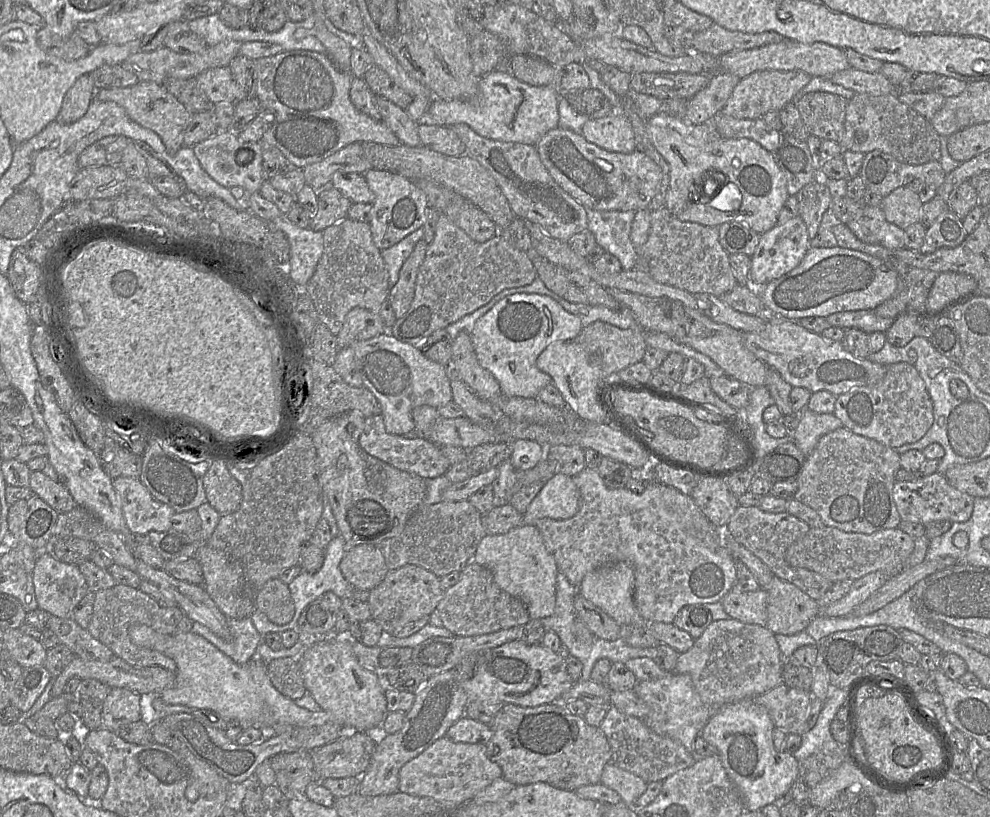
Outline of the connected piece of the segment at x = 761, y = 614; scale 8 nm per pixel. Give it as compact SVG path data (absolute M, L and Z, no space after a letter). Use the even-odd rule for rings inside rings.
M765 589L750 592L730 590L721 603L730 618L746 624L766 626L768 592Z

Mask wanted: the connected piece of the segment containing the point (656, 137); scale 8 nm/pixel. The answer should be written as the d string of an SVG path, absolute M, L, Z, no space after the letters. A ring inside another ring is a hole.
M646 122L647 134L654 147L669 165L669 185L665 207L681 221L696 222L705 226L720 226L729 221L742 222L759 234L772 229L778 223L778 215L789 193L786 177L777 165L772 153L749 138L721 137L704 145L691 145L668 125ZM707 175L717 181L717 190L711 196L699 192L699 185Z

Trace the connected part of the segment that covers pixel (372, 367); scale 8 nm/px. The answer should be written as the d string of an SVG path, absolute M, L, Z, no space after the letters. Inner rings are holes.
M386 331L368 340L353 342L357 370L367 388L381 406L386 432L404 435L415 430L414 408L428 405L440 408L452 401L450 381L445 366L426 358L418 348L396 339Z

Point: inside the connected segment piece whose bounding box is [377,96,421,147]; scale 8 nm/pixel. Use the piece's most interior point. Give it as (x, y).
(396, 118)

